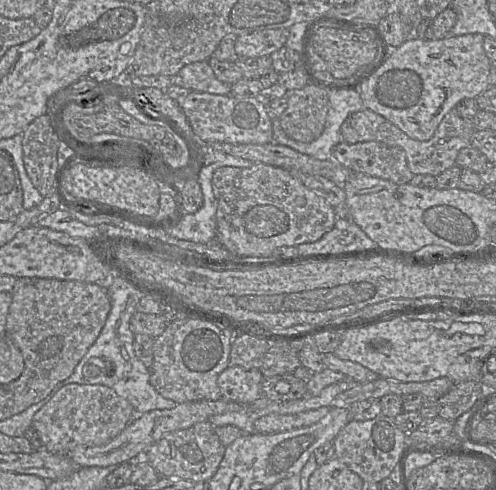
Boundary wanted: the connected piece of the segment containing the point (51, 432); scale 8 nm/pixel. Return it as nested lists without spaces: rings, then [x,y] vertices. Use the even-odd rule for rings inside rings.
[[[66,384],[33,416],[31,426],[38,433],[43,448],[51,454],[66,455],[78,446],[101,446],[115,438],[134,417],[132,405],[114,390],[97,384]]]

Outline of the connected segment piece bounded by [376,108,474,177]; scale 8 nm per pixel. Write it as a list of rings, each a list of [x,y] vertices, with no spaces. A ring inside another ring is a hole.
[[[454,108],[443,117],[429,140],[418,141],[411,139],[397,126],[389,121],[384,121],[378,128],[376,141],[389,146],[400,147],[405,152],[408,167],[413,175],[429,174],[436,177],[446,169],[455,165],[459,151],[470,146],[473,132],[472,121],[460,117]]]

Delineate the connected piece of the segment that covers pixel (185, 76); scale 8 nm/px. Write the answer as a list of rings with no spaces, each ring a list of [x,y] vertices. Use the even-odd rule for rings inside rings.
[[[208,61],[187,64],[171,78],[172,84],[181,88],[216,95],[230,94],[232,85],[218,80]]]

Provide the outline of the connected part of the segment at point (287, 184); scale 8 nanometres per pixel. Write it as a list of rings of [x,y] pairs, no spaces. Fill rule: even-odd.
[[[254,163],[249,168],[222,166],[213,173],[212,189],[216,199],[215,239],[239,256],[270,257],[280,247],[315,242],[333,228],[336,220],[333,207],[323,197],[281,167],[264,163]]]

